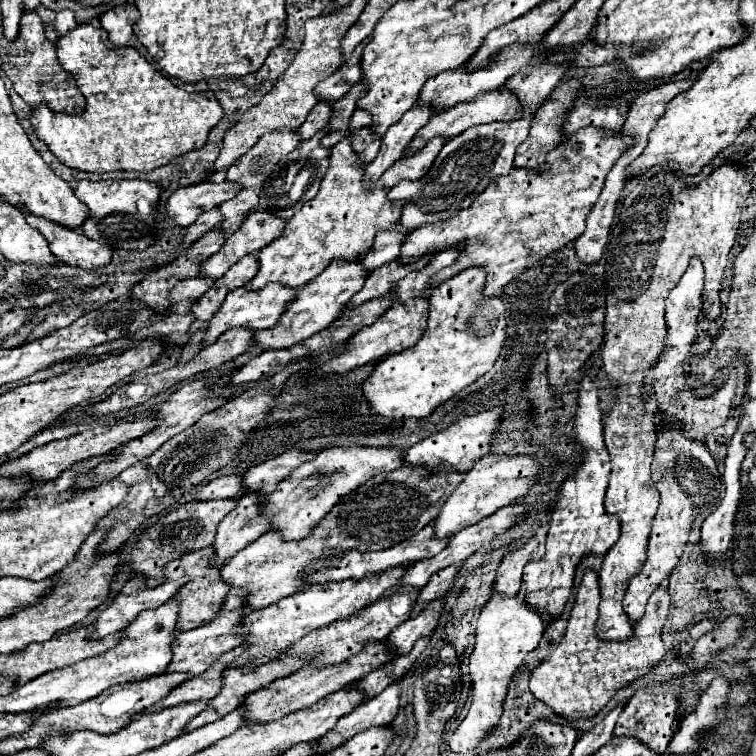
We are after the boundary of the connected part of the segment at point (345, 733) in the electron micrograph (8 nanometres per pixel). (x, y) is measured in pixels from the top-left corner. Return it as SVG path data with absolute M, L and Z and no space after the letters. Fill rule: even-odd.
M395 682L389 684L373 700L365 700L353 712L341 716L335 728L329 730L321 740L317 740L317 752L327 752L363 730L391 724L391 720L397 714L397 708L399 708L399 686Z

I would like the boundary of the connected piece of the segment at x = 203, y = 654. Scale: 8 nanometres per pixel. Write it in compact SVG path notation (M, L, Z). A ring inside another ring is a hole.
M231 588L225 602L223 602L223 608L217 612L217 616L213 620L209 620L209 624L203 624L201 628L195 628L195 630L189 630L189 632L181 632L173 644L171 644L171 652L173 652L173 660L171 664L167 666L167 670L163 674L157 674L157 676L167 676L167 674L173 674L173 672L179 672L179 674L185 674L189 678L193 676L199 676L201 672L205 672L223 652L229 652L231 648L239 646L243 642L243 630L239 628L241 620L243 620L243 600L245 600L245 590L243 588Z

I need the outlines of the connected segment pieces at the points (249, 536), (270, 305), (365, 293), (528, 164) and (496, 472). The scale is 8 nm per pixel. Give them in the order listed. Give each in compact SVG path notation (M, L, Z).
M245 494L237 502L237 508L219 522L211 564L225 564L225 560L241 552L265 530L269 530L269 522L259 516L259 508L261 502L257 500L257 494Z
M267 284L261 290L245 290L245 288L235 288L229 292L221 308L211 316L209 326L205 330L203 344L213 344L223 332L229 328L253 328L253 330L263 330L263 328L273 328L279 320L279 316L285 310L285 304L295 296L295 290L289 290L281 284Z
M429 256L427 258L421 258L419 262L413 262L413 264L401 264L401 262L393 260L391 264L379 266L377 270L373 270L367 276L361 292L357 292L353 296L349 308L357 308L357 306L361 306L361 304L365 304L365 302L369 302L373 298L385 296L403 276L407 276L411 270L421 270L427 262L429 262Z
M567 80L567 82L559 82L557 84L557 88L551 92L551 96L545 100L545 104L537 110L527 140L519 144L517 154L515 154L514 158L514 167L536 170L538 168L539 171L548 169L546 154L549 150L553 150L553 148L559 146L559 140L561 140L561 124L565 122L565 116L567 116L569 106L573 106L577 88L579 88L579 80Z
M487 454L481 460L473 462L471 470L465 472L465 480L453 490L453 494L445 500L441 506L441 512L431 522L433 536L435 538L449 538L455 532L459 532L465 526L471 526L491 514L495 514L499 508L511 504L519 496L527 492L527 488L535 482L539 472L539 462L531 456L495 456Z

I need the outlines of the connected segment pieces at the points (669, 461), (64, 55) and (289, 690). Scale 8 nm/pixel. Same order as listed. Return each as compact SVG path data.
M657 412L659 426L657 426L657 442L655 442L655 456L651 464L651 478L657 490L661 492L661 502L657 516L653 518L653 528L647 546L647 560L641 572L631 578L627 594L623 598L623 608L631 620L639 620L645 612L645 604L651 592L665 582L665 578L675 568L683 546L689 538L691 524L697 514L709 510L717 504L721 494L721 480L717 472L715 458L707 450L705 442L689 440L681 432L681 422L675 416L665 416L665 412Z
M79 24L57 40L57 52L63 68L77 74L77 88L87 100L85 112L53 112L47 104L39 104L39 126L33 126L33 130L69 168L149 172L179 154L203 148L209 130L223 116L223 108L211 90L185 92L177 88L137 48L111 46L103 28Z
M369 642L357 656L351 656L349 660L345 660L341 664L309 666L309 668L305 666L305 668L301 668L301 672L293 672L293 676L285 676L285 680L273 680L273 684L269 684L269 688L259 688L257 692L251 692L249 696L245 696L245 700L241 702L243 724L265 724L269 720L279 720L281 716L287 716L289 712L307 708L307 706L315 704L317 700L321 700L323 696L337 692L337 690L345 688L347 684L353 684L355 680L361 680L371 670L381 668L389 660L391 660L391 656L381 642Z

